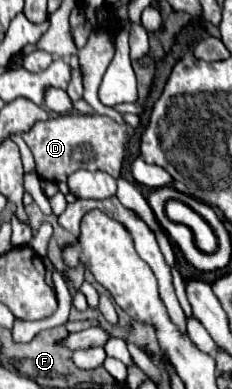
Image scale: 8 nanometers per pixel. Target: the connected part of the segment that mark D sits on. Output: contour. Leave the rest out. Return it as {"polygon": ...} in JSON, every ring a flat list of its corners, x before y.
{"polygon":[[65,114,49,118,45,122,35,122,31,130,21,134,27,146,31,148,37,164,37,174,49,182,67,180,79,168,85,170,103,170,117,178,121,172,121,162,125,156,127,126,117,124,109,116,85,116,85,114]]}

